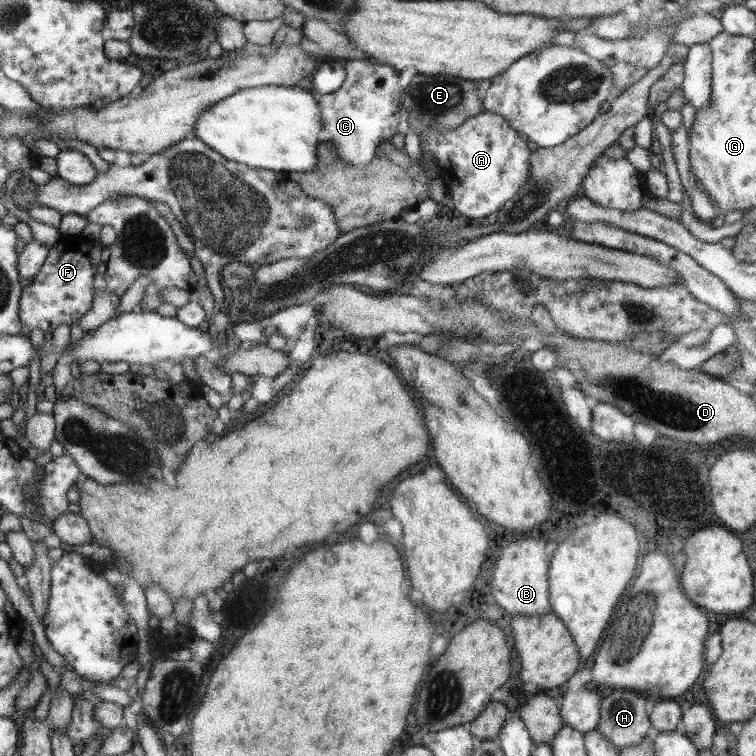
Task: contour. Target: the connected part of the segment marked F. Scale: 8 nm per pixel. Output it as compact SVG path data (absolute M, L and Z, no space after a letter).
M80 234L70 238L66 244L58 241L48 249L47 256L31 284L23 288L19 300L19 316L29 331L39 329L50 332L60 324L71 325L91 308L93 300L93 275L96 273L102 255L94 240Z

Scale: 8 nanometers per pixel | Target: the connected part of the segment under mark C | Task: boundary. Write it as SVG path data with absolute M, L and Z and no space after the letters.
M357 59L346 61L344 71L345 80L335 92L319 94L311 89L310 94L318 101L323 116L325 141L335 148L339 160L361 169L373 159L375 148L397 133L403 89L399 86L399 71L391 65Z

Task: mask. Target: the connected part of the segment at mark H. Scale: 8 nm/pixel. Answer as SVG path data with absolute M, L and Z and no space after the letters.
M614 689L600 702L598 732L619 750L642 742L649 730L645 700L627 689Z

